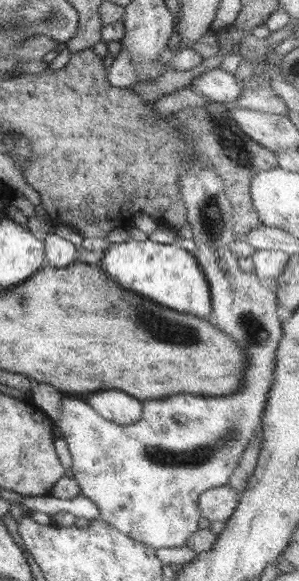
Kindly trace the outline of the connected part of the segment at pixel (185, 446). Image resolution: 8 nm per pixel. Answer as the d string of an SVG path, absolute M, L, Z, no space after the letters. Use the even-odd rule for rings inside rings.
M194 156L184 158L182 163L182 169L177 175L177 188L179 196L181 197L182 205L185 209L185 216L187 224L190 227L192 233L191 241L195 251L192 253L195 257L196 263L202 270L208 287L210 290L211 297L211 315L210 320L214 327L217 327L222 333L225 333L233 342L237 345L244 356L246 356L246 371L244 371L244 377L242 377L242 383L240 383L240 389L234 391L232 395L222 395L222 397L194 397L194 395L172 395L172 397L165 397L161 400L149 399L142 400L141 402L141 417L138 419L136 424L128 426L120 426L116 423L110 423L106 419L102 419L94 413L95 411L86 403L78 400L71 395L62 395L61 397L61 412L60 420L53 423L53 427L58 427L60 434L62 434L63 440L66 442L67 450L71 457L71 472L74 481L78 484L80 489L80 495L86 497L89 501L92 501L98 508L99 517L102 521L109 524L110 527L117 529L124 533L124 535L130 536L130 539L134 541L145 543L154 549L164 549L171 547L182 547L185 545L186 538L194 531L198 530L198 519L200 519L199 509L197 501L200 495L208 489L214 487L220 487L225 485L228 479L231 478L234 471L239 467L239 459L242 452L246 449L246 446L252 441L254 433L261 430L261 418L264 411L265 401L267 398L270 386L272 386L272 371L274 370L274 359L275 351L278 340L281 338L281 324L276 318L276 297L269 283L261 281L252 272L244 272L240 269L237 262L237 256L230 250L230 246L234 240L234 224L233 224L233 209L231 207L230 200L225 194L225 187L223 181L219 178L218 173L212 169L212 167L206 167L204 163Z

